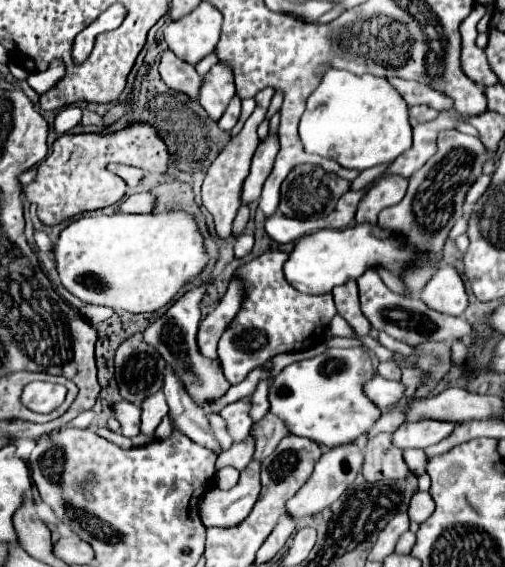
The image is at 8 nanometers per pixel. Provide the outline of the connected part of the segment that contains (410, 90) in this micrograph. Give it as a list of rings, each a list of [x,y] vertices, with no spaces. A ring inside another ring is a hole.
[[[386,78],[398,92],[400,96],[406,100],[408,108],[412,106],[420,106],[420,104],[426,104],[434,110],[450,110],[454,106],[454,100],[448,98],[446,94],[422,84],[422,82],[416,82],[416,80],[402,80],[402,78]]]

